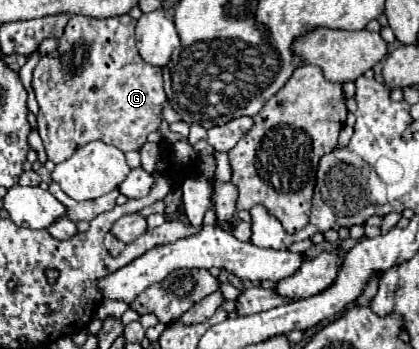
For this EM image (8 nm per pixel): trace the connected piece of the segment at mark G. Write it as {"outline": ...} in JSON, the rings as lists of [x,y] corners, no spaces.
{"outline":[[[72,16],[68,26],[60,38],[60,44],[54,54],[42,56],[36,70],[32,88],[40,106],[38,112],[38,132],[44,142],[44,150],[48,160],[54,164],[64,162],[74,154],[76,148],[92,142],[102,140],[120,148],[122,152],[140,150],[146,142],[146,136],[160,128],[162,122],[162,108],[168,102],[164,94],[162,70],[146,64],[136,50],[134,44],[134,26],[136,20],[130,16],[114,16],[114,18],[88,18],[88,16]]]}

